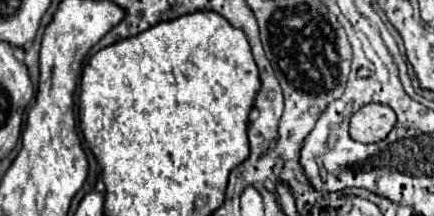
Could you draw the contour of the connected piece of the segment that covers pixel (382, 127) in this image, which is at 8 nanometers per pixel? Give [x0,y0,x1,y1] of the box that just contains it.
[349,103,397,143]

